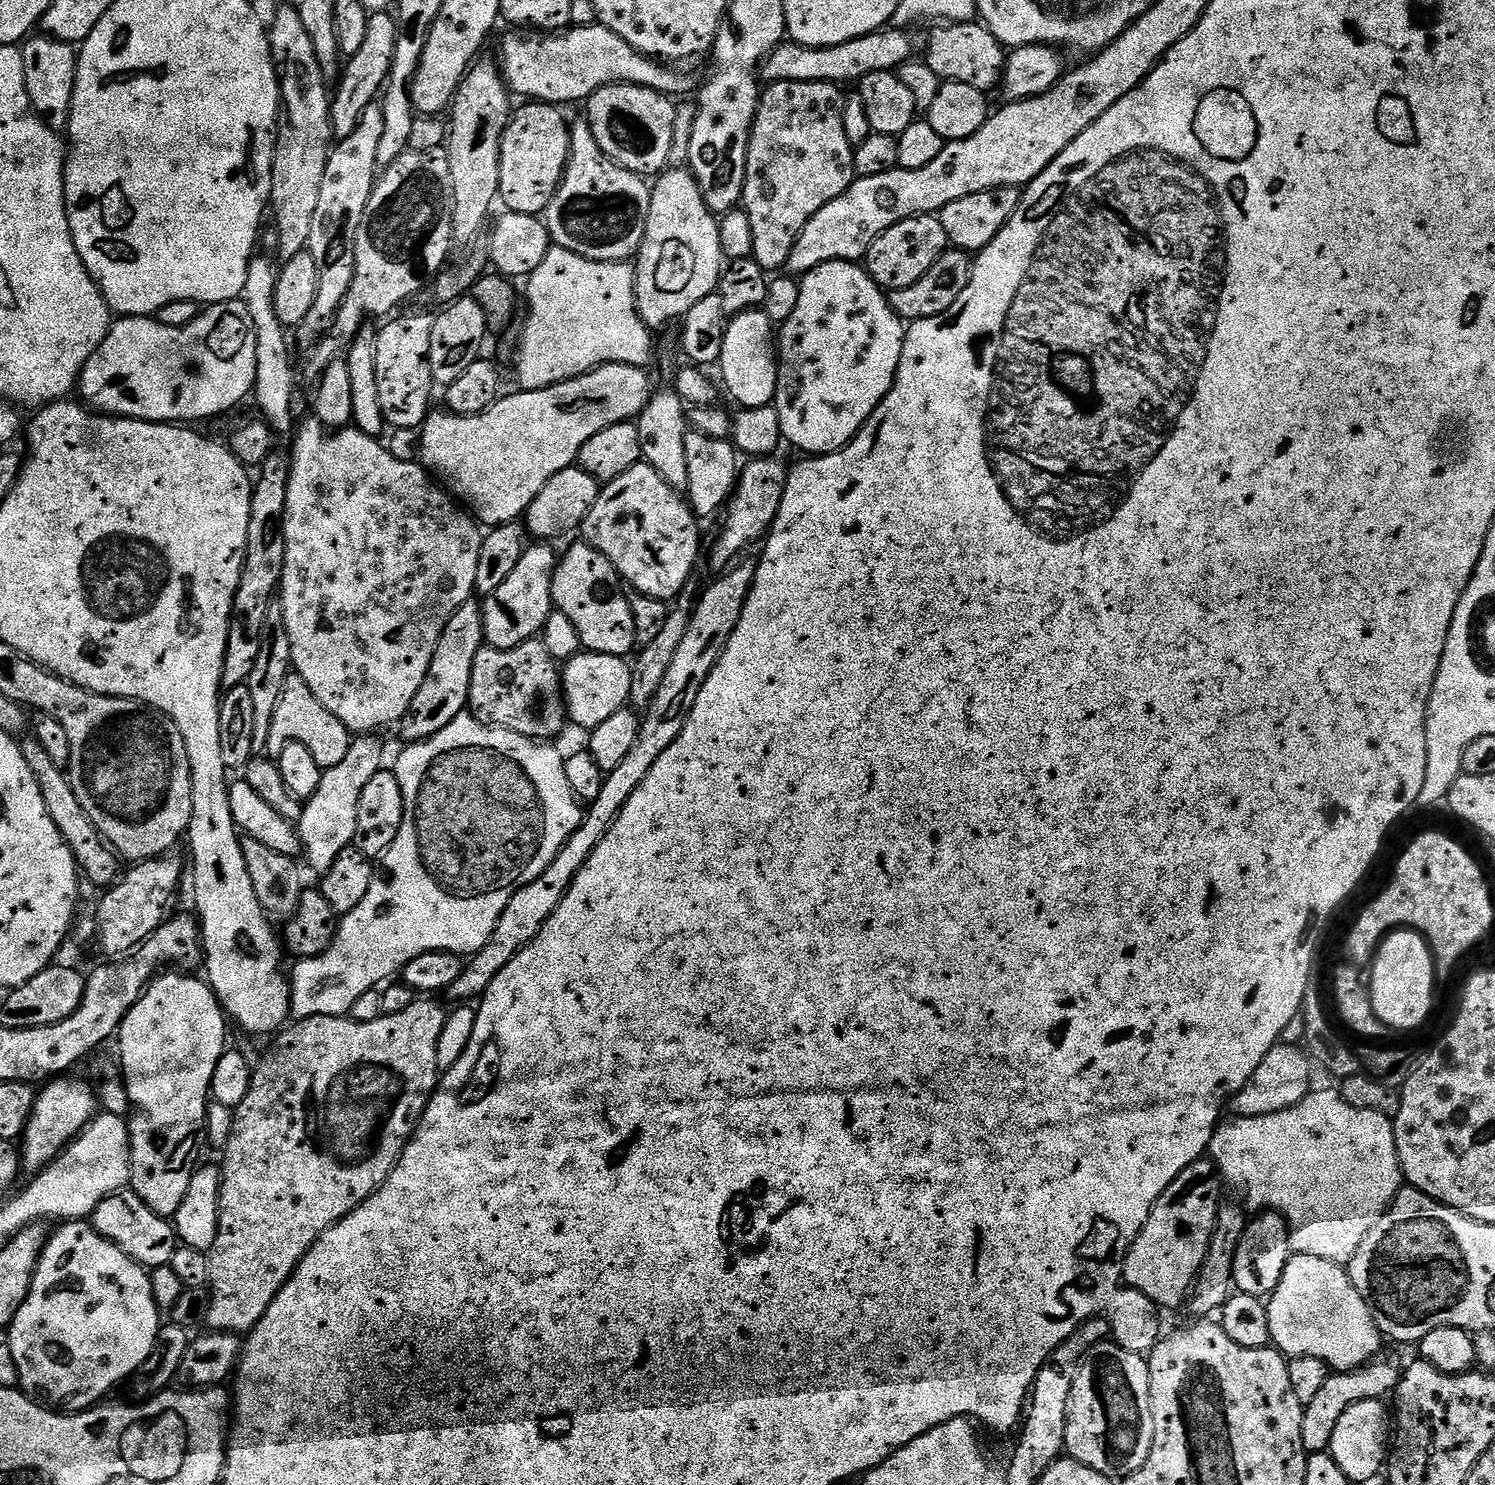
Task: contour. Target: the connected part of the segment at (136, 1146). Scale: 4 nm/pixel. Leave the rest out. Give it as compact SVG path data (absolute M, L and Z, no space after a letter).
M168 970L157 975L142 998L138 998L130 1014L126 1014L118 1033L118 1063L128 1099L135 1109L128 1120L132 1163L130 1188L138 1198L142 1198L142 1202L146 1202L146 1206L150 1206L150 1210L154 1210L154 1214L169 1218L175 1217L178 1206L182 1206L190 1178L201 1163L200 1143L203 1145L206 1140L214 1066L218 1066L218 1058L222 1058L226 1050L224 1039L228 1036L228 1028L224 1025L226 1013L220 1007L215 992L203 979L200 980L180 970Z

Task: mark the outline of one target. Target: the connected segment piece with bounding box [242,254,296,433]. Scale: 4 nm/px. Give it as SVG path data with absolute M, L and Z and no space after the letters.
M256 254L252 257L246 274L246 286L242 299L246 310L250 310L250 322L254 322L256 339L254 401L256 400L257 406L260 407L259 415L277 433L280 433L286 431L292 424L292 399L296 396L296 378L292 374L292 352L288 349L290 336L284 323L278 318L278 310L274 302L278 268L275 263L272 265L266 257L260 255Z

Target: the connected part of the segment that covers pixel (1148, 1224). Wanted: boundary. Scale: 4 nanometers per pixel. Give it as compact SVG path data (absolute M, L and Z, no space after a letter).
M1201 1158L1186 1166L1174 1182L1160 1195L1158 1202L1150 1210L1150 1218L1142 1226L1142 1230L1132 1243L1132 1249L1128 1257L1124 1259L1123 1283L1134 1292L1146 1294L1161 1309L1176 1308L1185 1303L1186 1297L1192 1291L1192 1285L1196 1283L1196 1275L1200 1273L1202 1262L1206 1258L1208 1249L1208 1237L1212 1234L1212 1228L1216 1224L1216 1209L1222 1203L1220 1197L1222 1180L1216 1170L1216 1165L1211 1159Z

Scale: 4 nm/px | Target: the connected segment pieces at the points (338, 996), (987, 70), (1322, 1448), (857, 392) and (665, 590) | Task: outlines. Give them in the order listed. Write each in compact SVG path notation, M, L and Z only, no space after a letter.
M465 714L454 718L454 722L450 722L450 726L446 726L446 730L438 730L438 734L434 734L425 740L419 740L417 744L409 744L401 747L400 757L396 760L394 771L398 778L398 786L402 786L402 798L404 799L404 817L402 818L402 830L398 830L398 838L394 838L392 845L384 851L382 863L384 863L384 872L377 875L372 881L370 890L366 890L366 898L362 898L362 902L358 902L358 906L354 906L354 910L343 913L342 919L339 921L336 929L336 937L334 942L322 954L318 954L314 958L306 958L305 960L296 960L294 966L296 969L291 969L290 983L292 986L292 1011L291 1015L296 1018L306 1016L348 1016L352 1011L354 1002L358 1002L358 998L362 998L362 994L379 989L385 982L391 981L395 974L403 973L405 966L418 958L418 954L426 954L427 952L458 952L461 956L468 958L473 954L480 952L490 942L490 934L494 934L494 926L498 926L498 918L502 918L502 910L506 910L506 902L510 902L510 898L514 898L514 894L518 894L518 890L522 890L522 886L526 886L530 882L534 882L534 878L538 878L538 874L542 874L542 870L546 870L546 866L550 866L550 862L554 862L554 858L558 854L558 850L562 850L562 846L570 838L570 834L574 834L574 830L578 830L578 826L583 822L586 815L585 809L582 807L581 801L576 799L574 790L570 790L570 782L566 782L566 770L564 769L565 753L560 753L556 749L557 745L552 742L541 742L539 740L531 740L522 734L514 734L505 728L493 728L491 724L484 724L481 720L477 720L471 714Z
M948 22L933 28L936 29L928 36L926 63L934 74L938 74L941 82L966 82L966 86L974 86L974 90L982 90L985 94L991 93L991 88L1001 83L1006 49L983 23Z
M1377 1358L1371 1364L1363 1364L1353 1372L1336 1372L1329 1375L1322 1390L1318 1390L1318 1395L1309 1404L1304 1405L1302 1446L1305 1452L1311 1454L1313 1452L1328 1452L1331 1449L1334 1426L1338 1426L1338 1418L1342 1418L1342 1414L1346 1414L1346 1410L1350 1410L1350 1406L1367 1400L1384 1400L1395 1393L1402 1368L1394 1361L1384 1359Z
M835 260L803 273L800 280L798 306L794 309L794 314L790 314L790 318L785 324L779 325L778 328L778 367L776 370L774 407L778 414L781 437L787 443L789 440L794 447L801 448L804 454L809 457L827 456L830 452L838 452L845 448L859 434L860 429L864 427L864 423L872 417L876 407L886 398L886 394L890 394L890 390L894 386L894 378L898 374L898 362L902 358L905 331L905 321L901 320L899 314L893 310L885 289L878 287L870 278L867 267L850 260Z
M643 462L601 487L598 502L586 514L583 539L597 548L639 592L665 602L683 590L700 556L700 524L692 505Z

